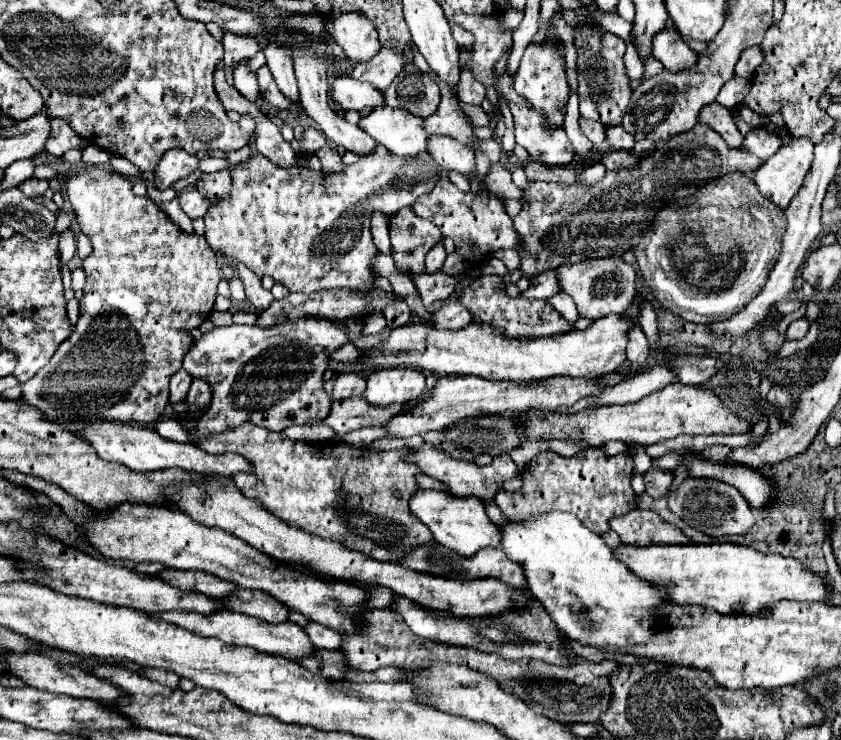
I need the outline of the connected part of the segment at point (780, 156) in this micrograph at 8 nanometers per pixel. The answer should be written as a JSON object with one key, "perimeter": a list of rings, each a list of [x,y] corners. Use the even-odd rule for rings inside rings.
{"perimeter":[[[794,139],[788,145],[782,145],[776,155],[762,163],[754,175],[758,191],[772,199],[780,209],[786,209],[792,197],[802,187],[802,181],[812,165],[814,143],[806,139]]]}

